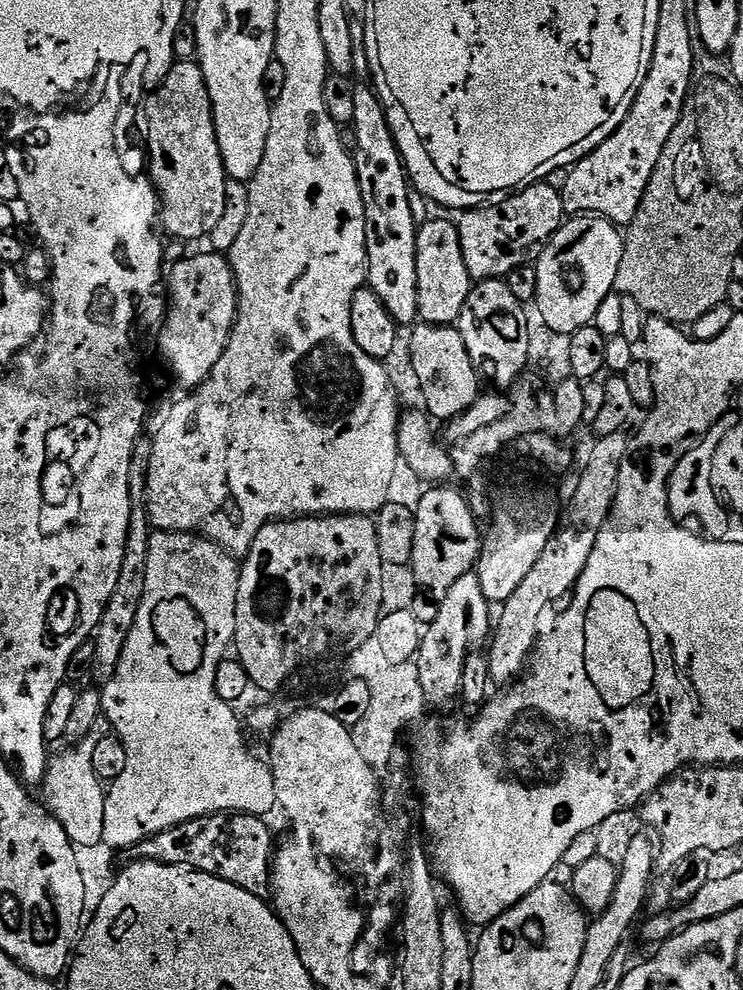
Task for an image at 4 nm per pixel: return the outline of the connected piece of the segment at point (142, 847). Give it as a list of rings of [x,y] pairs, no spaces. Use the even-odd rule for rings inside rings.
[[[217,814],[211,819],[201,815],[194,818],[190,824],[179,824],[142,841],[136,845],[134,852],[140,860],[153,860],[159,852],[163,852],[174,862],[187,862],[191,858],[202,870],[220,868],[226,882],[264,898],[270,892],[270,873],[274,855],[272,836],[264,823],[261,817],[247,814]]]

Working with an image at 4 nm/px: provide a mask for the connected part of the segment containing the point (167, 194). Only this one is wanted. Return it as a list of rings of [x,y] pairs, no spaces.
[[[195,59],[176,62],[164,74],[164,81],[144,106],[146,172],[162,209],[162,228],[180,240],[200,240],[223,222],[230,181],[218,150],[212,103],[199,63]]]

